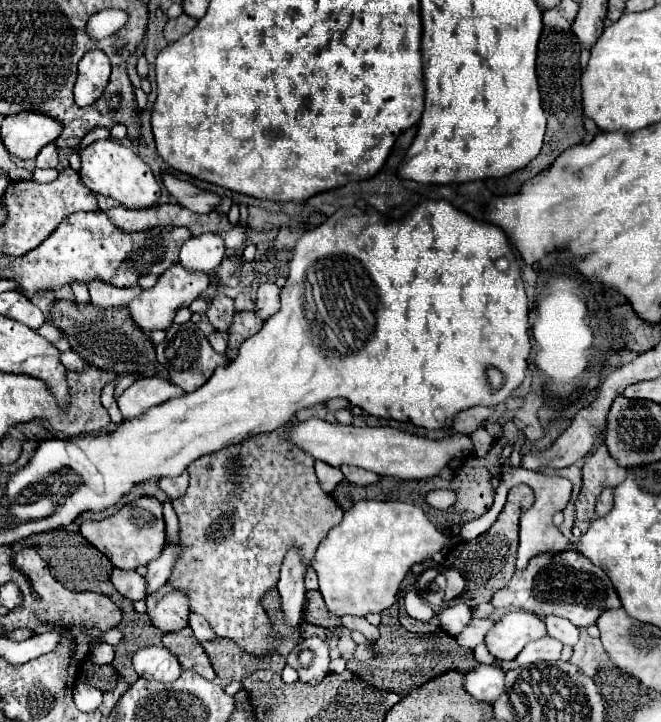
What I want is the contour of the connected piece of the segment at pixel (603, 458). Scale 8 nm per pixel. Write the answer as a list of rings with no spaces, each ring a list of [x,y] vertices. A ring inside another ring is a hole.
[[[601,444],[593,454],[587,456],[583,466],[583,490],[575,502],[577,520],[595,518],[595,500],[603,488],[615,488],[625,480],[627,468],[619,466],[605,444]]]

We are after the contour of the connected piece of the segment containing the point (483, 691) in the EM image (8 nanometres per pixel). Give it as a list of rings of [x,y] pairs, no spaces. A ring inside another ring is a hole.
[[[479,664],[465,674],[465,690],[479,702],[497,702],[503,694],[505,672],[495,664]]]

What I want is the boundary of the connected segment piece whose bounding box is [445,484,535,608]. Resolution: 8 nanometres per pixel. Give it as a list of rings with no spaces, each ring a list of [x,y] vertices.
[[[519,484],[515,488],[509,490],[507,496],[507,504],[503,508],[503,512],[499,514],[499,520],[479,538],[471,540],[471,542],[461,542],[457,548],[453,548],[447,554],[447,564],[451,564],[451,568],[459,570],[467,582],[465,590],[463,590],[463,600],[467,606],[475,608],[483,602],[489,602],[493,598],[493,594],[503,588],[509,578],[515,572],[515,558],[517,558],[517,532],[519,532],[519,516],[523,510],[531,508],[535,502],[533,490],[527,484]]]

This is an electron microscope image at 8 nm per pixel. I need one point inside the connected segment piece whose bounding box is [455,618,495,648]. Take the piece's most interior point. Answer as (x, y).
(475, 631)

